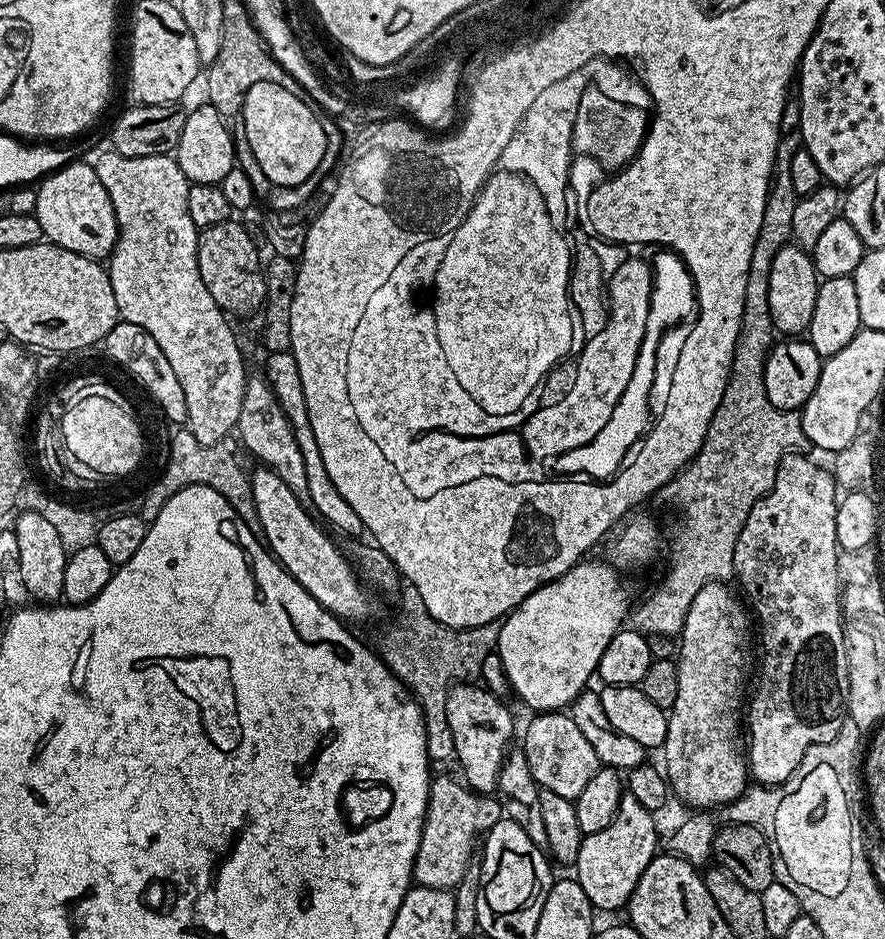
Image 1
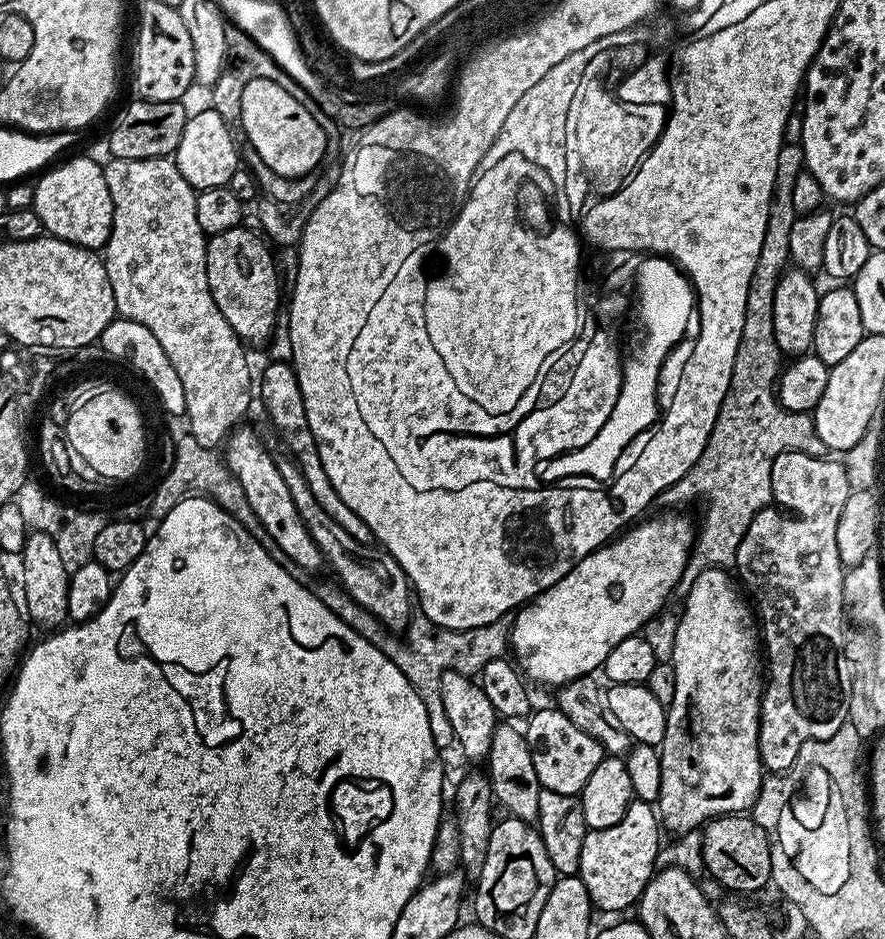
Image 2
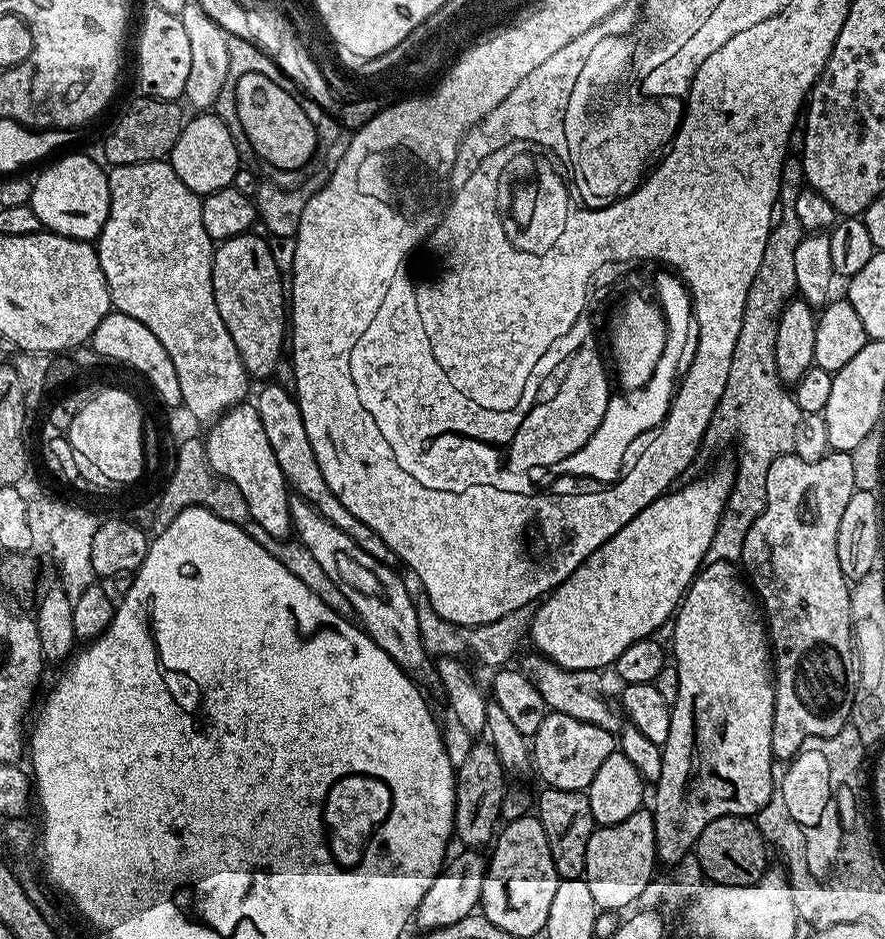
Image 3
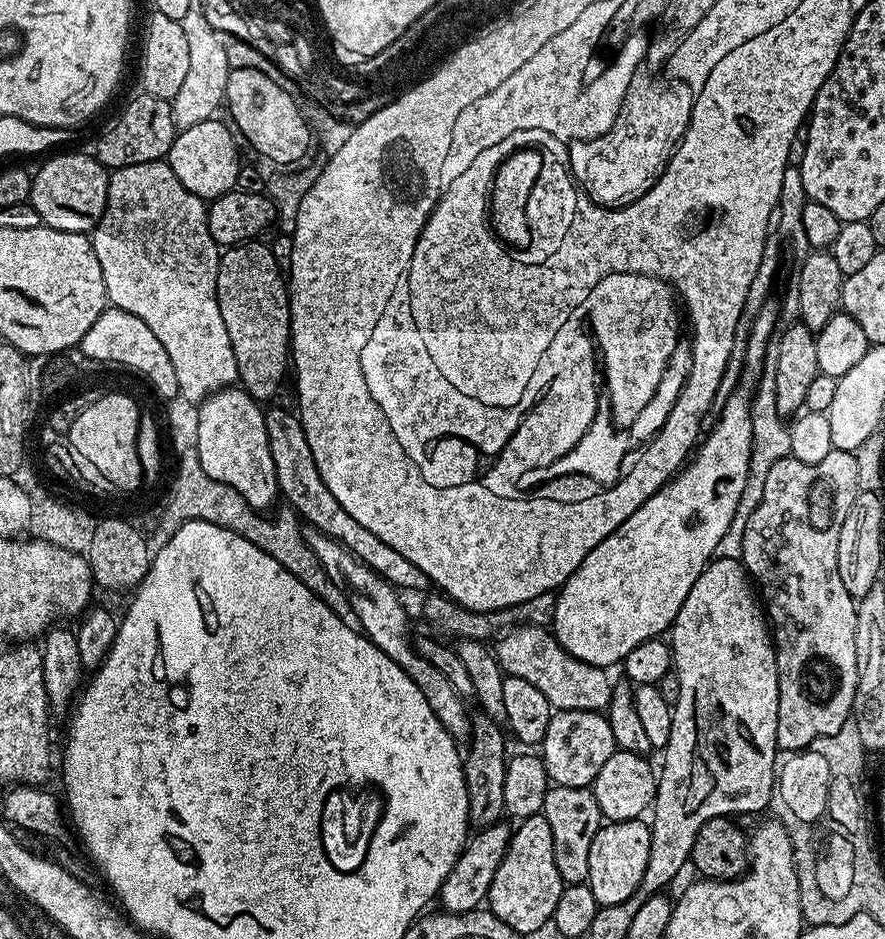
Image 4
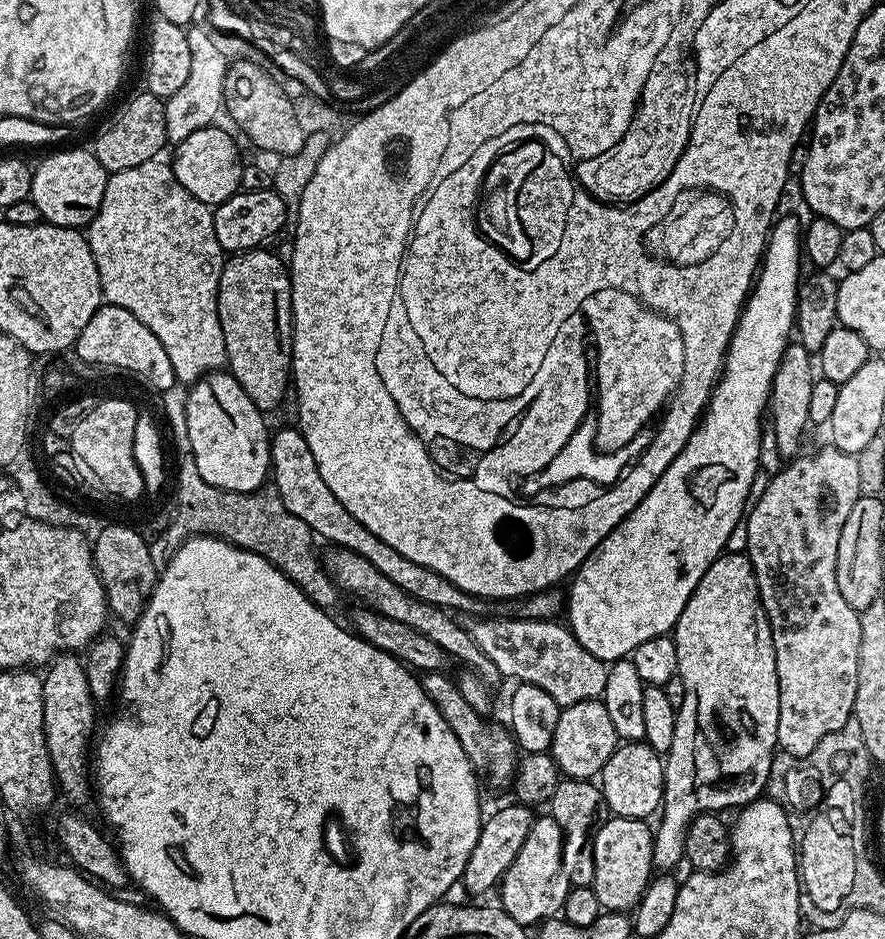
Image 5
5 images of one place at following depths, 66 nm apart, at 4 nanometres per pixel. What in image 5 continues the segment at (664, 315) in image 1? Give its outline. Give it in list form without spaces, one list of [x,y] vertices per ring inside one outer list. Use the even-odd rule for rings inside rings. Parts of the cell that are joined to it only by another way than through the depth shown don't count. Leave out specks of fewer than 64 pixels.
[[[591,423],[581,424],[570,438],[570,442],[566,442],[566,446],[562,446],[562,450],[558,450],[558,454],[542,471],[527,477],[526,484],[529,488],[527,491],[533,494],[539,491],[542,486],[566,484],[574,479],[589,479],[590,482],[596,484],[611,486],[621,479],[626,469],[635,464],[636,459],[648,449],[652,441],[653,429],[648,426],[641,429],[634,438],[630,438],[628,445],[622,446],[616,452],[601,452],[596,447],[595,434],[595,427]]]

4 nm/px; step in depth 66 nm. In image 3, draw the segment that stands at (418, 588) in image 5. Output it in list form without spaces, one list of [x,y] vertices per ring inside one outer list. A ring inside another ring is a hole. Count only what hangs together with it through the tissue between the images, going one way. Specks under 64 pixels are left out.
[[[265,383],[261,387],[265,388],[254,397],[254,403],[262,418],[262,430],[266,430],[266,438],[270,441],[270,450],[274,450],[274,458],[278,458],[278,466],[282,470],[289,489],[295,495],[306,498],[306,502],[310,502],[310,506],[314,506],[316,511],[322,514],[322,518],[334,522],[334,526],[338,526],[338,530],[350,534],[350,538],[354,538],[354,542],[358,542],[358,546],[362,546],[362,550],[366,550],[366,554],[372,554],[374,558],[378,558],[384,564],[392,564],[394,557],[390,546],[386,546],[386,542],[382,542],[382,538],[378,538],[378,534],[374,534],[374,530],[370,530],[370,526],[366,526],[366,522],[362,522],[354,514],[350,514],[350,510],[346,510],[346,506],[342,506],[342,502],[338,502],[338,498],[332,493],[330,486],[326,486],[326,482],[318,470],[318,458],[314,458],[314,446],[310,446],[310,438],[306,434],[306,426],[302,422],[300,413],[300,404],[296,401],[295,395],[289,389],[287,392],[282,385],[272,383]]]

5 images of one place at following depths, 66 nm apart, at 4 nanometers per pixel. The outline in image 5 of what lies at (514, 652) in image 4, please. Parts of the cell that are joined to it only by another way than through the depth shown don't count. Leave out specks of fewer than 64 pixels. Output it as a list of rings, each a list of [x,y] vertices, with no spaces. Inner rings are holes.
[[[477,619],[470,631],[490,662],[498,666],[501,677],[508,679],[509,676],[512,682],[542,686],[542,690],[562,706],[603,697],[608,664],[594,658],[594,654],[574,638],[571,628],[556,620],[492,619]]]

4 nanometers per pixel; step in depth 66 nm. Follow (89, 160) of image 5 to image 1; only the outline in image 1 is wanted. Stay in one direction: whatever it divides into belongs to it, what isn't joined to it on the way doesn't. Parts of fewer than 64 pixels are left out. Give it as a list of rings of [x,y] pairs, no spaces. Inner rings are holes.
[[[71,162],[57,169],[36,188],[34,214],[51,243],[74,250],[74,254],[89,256],[91,260],[103,261],[111,256],[112,248],[116,245],[114,206],[95,167],[91,163],[80,163]]]

